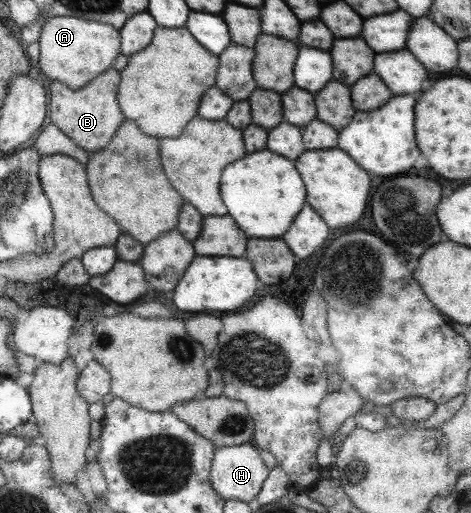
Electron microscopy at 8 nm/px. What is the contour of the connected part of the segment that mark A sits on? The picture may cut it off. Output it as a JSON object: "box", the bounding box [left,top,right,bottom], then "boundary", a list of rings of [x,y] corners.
{"box":[38,17,122,90],"boundary":[[[48,17],[40,37],[38,65],[47,77],[79,90],[103,74],[122,53],[120,31],[113,25],[79,17]]]}

